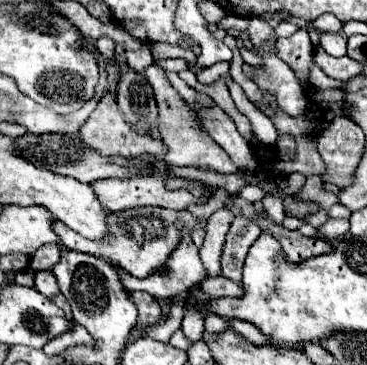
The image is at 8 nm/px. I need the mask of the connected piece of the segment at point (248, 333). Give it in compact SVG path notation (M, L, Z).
M231 318L229 320L231 322L231 328L233 330L237 330L237 334L241 334L243 338L247 338L249 342L253 342L253 344L267 344L269 342L269 338L255 326L255 324L251 324L251 322L247 322L247 320L239 320L239 318Z

